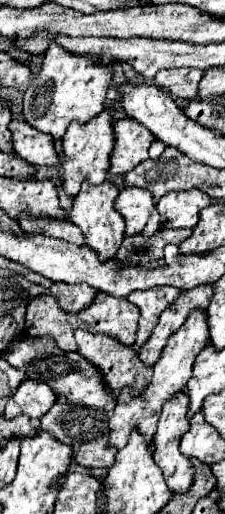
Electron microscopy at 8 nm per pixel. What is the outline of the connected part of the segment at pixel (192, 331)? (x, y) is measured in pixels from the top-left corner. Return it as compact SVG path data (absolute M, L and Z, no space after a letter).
M191 309L185 323L169 337L165 349L161 351L161 357L159 357L159 361L155 363L155 369L153 369L151 383L145 389L141 389L137 395L133 395L129 387L121 389L121 393L117 395L117 407L109 415L109 429L111 429L109 443L113 447L121 449L123 445L127 445L127 437L131 433L131 427L137 427L141 431L141 435L145 437L145 441L153 441L157 421L159 421L159 413L163 409L165 399L169 399L175 393L185 389L185 385L187 385L187 381L191 379L191 373L193 373L195 357L199 355L199 351L205 345L209 345L207 311L205 309Z

